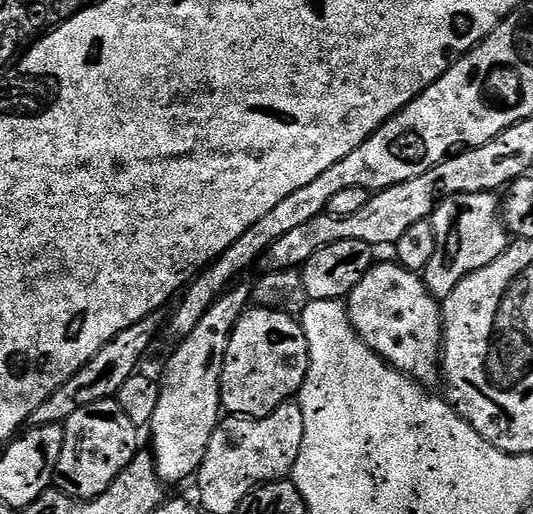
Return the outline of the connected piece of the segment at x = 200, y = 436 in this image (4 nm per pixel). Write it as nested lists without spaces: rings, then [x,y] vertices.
[[[237,283],[223,292],[214,306],[202,314],[202,322],[198,322],[187,338],[175,345],[176,353],[169,358],[164,373],[158,376],[160,393],[150,425],[150,451],[152,461],[156,463],[156,473],[165,485],[172,486],[187,476],[195,477],[199,473],[206,446],[210,446],[210,438],[220,425],[220,375],[226,346],[232,327],[245,315],[252,299],[252,284],[244,283]]]

